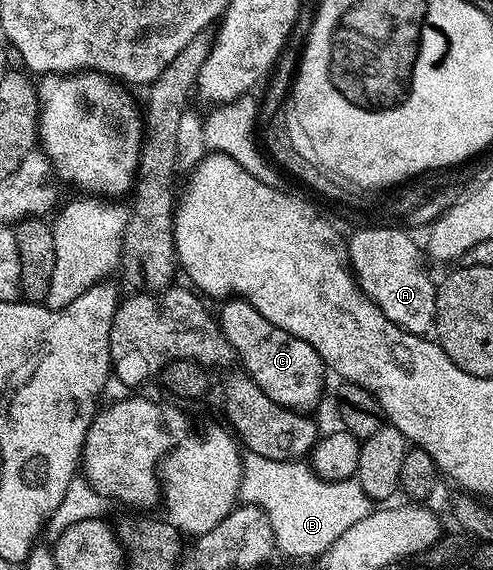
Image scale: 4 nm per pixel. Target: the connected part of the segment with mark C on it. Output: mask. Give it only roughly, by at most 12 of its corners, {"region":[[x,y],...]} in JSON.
{"region":[[246,299],[219,323],[244,373],[281,406],[320,400],[327,367]]}

